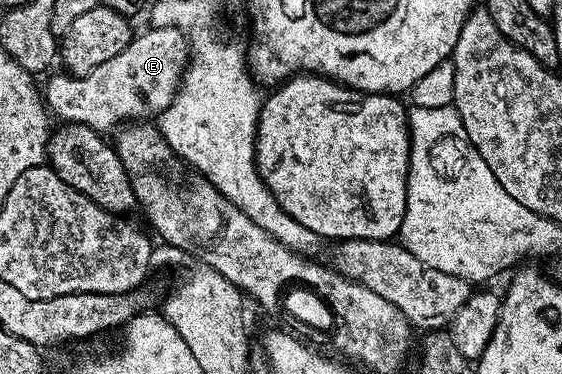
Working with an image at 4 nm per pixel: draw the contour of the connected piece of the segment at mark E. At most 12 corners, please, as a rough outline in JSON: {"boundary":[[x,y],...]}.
{"boundary":[[153,26],[119,56],[43,86],[54,119],[112,131],[181,87],[183,35]]}

